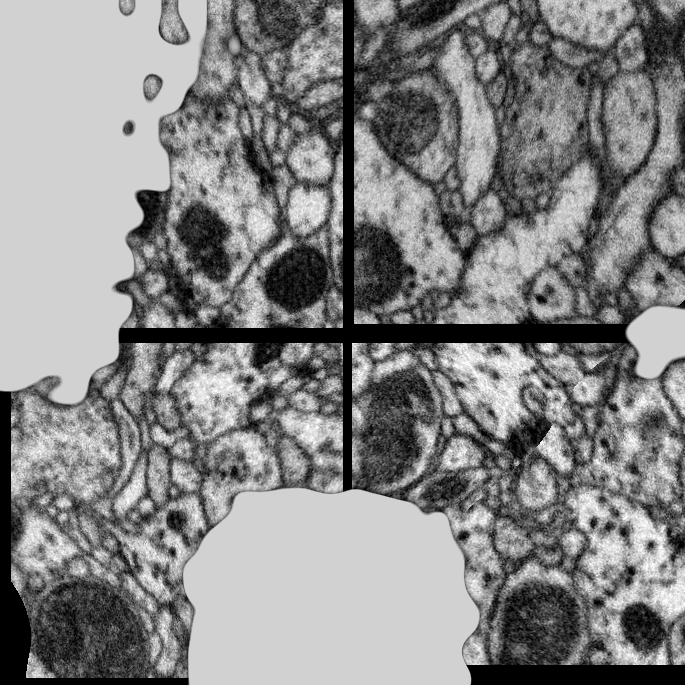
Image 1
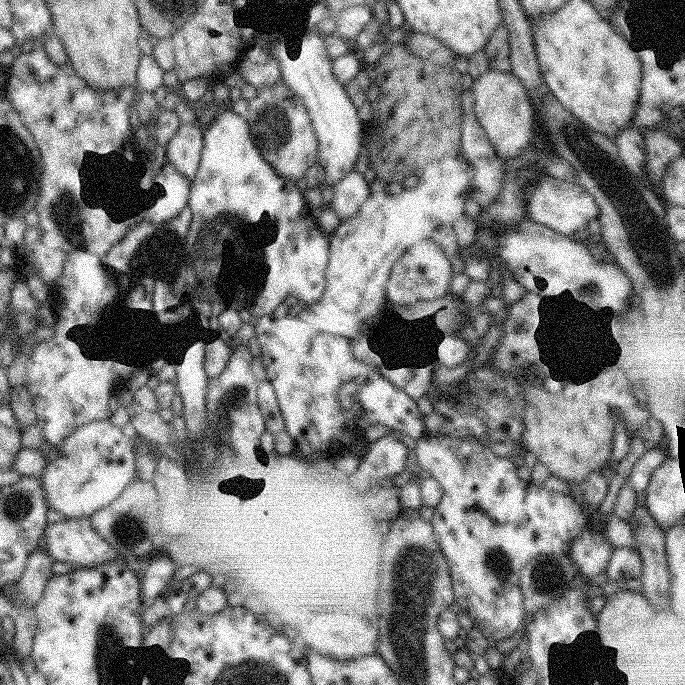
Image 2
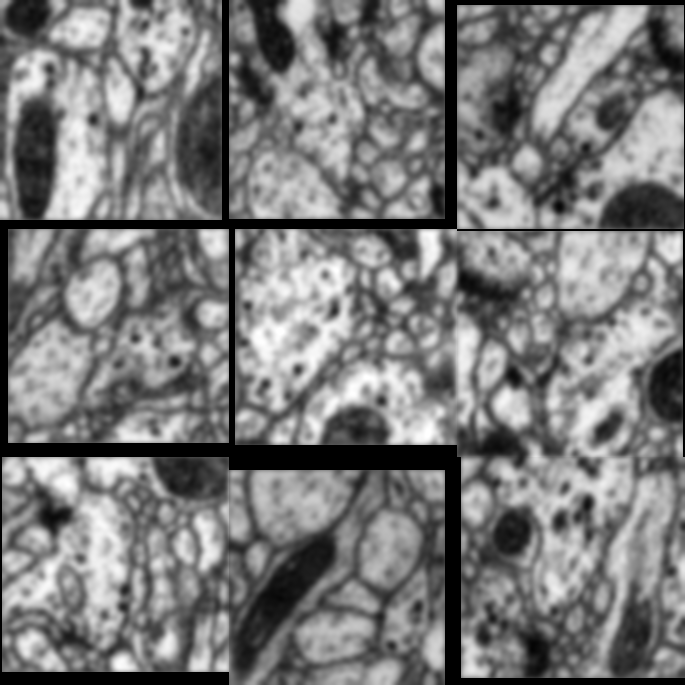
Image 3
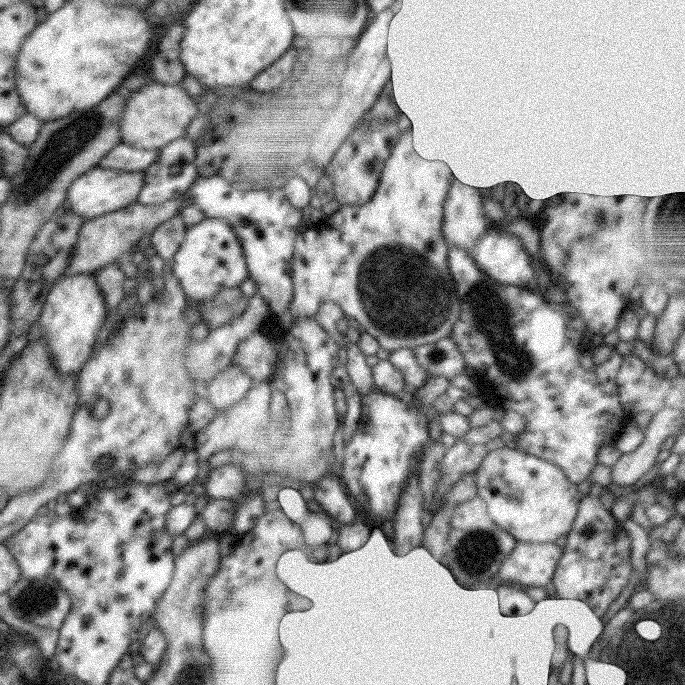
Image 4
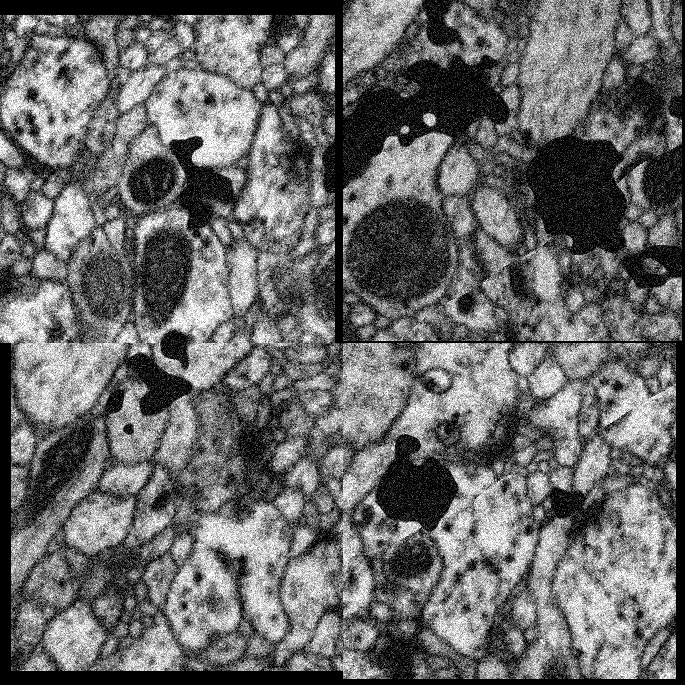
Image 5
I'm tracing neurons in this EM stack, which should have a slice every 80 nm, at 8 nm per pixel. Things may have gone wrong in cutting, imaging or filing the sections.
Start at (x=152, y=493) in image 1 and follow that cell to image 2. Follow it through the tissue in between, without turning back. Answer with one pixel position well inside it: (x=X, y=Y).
(x=3, y=444)

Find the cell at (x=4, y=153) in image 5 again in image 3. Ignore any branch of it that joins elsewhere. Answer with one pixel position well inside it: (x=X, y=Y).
(x=122, y=664)

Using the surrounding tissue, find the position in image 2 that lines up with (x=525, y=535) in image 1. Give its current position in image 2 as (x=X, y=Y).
(x=389, y=500)

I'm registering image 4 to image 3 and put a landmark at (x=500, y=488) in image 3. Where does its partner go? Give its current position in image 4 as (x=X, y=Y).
(x=21, y=561)

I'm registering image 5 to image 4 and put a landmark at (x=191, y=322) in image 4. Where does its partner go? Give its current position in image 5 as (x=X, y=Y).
(x=182, y=664)

